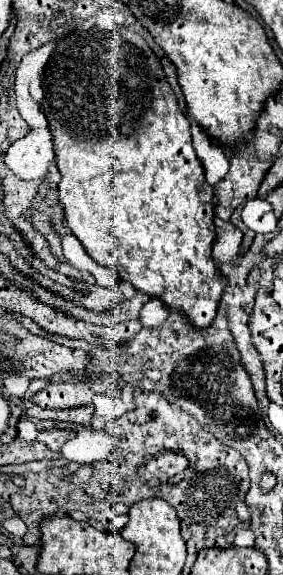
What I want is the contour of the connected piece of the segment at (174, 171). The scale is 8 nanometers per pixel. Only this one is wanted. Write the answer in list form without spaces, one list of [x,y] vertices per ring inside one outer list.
[[[75,30],[67,34],[61,42],[57,42],[57,48],[53,50],[47,66],[45,66],[45,76],[43,76],[43,92],[45,92],[45,102],[43,110],[49,120],[49,130],[53,134],[53,146],[55,146],[55,158],[57,158],[57,168],[61,172],[61,182],[59,182],[59,192],[61,192],[61,206],[65,210],[65,220],[69,230],[81,240],[85,252],[101,266],[113,270],[119,278],[131,282],[139,292],[147,296],[159,298],[163,304],[169,308],[177,308],[187,314],[187,318],[193,322],[197,328],[209,326],[209,322],[215,318],[217,304],[221,300],[223,288],[225,288],[225,278],[217,270],[213,258],[211,258],[211,246],[215,240],[215,224],[213,224],[213,188],[201,178],[201,162],[193,150],[191,144],[191,124],[185,116],[185,112],[179,108],[177,98],[167,84],[163,66],[159,58],[153,54],[153,50],[147,46],[147,42],[135,34],[135,32],[101,32],[101,30]]]

